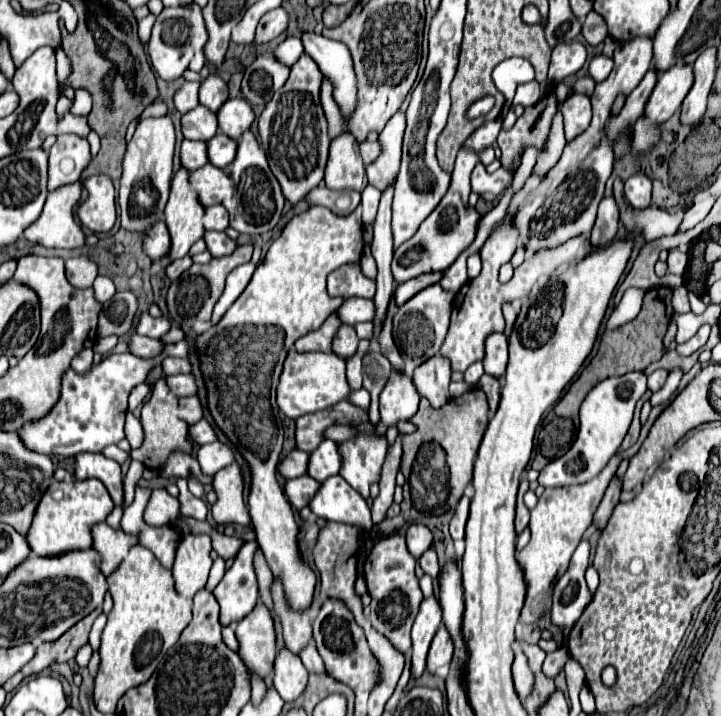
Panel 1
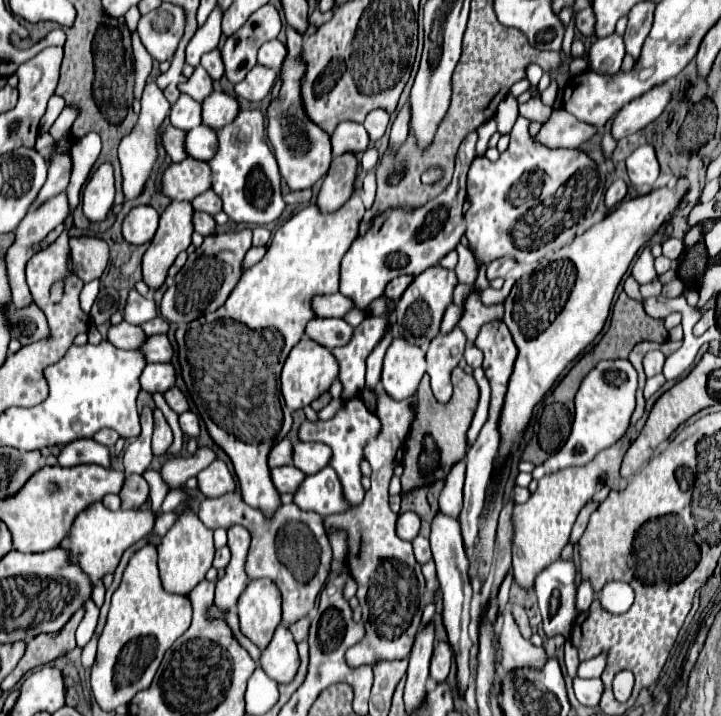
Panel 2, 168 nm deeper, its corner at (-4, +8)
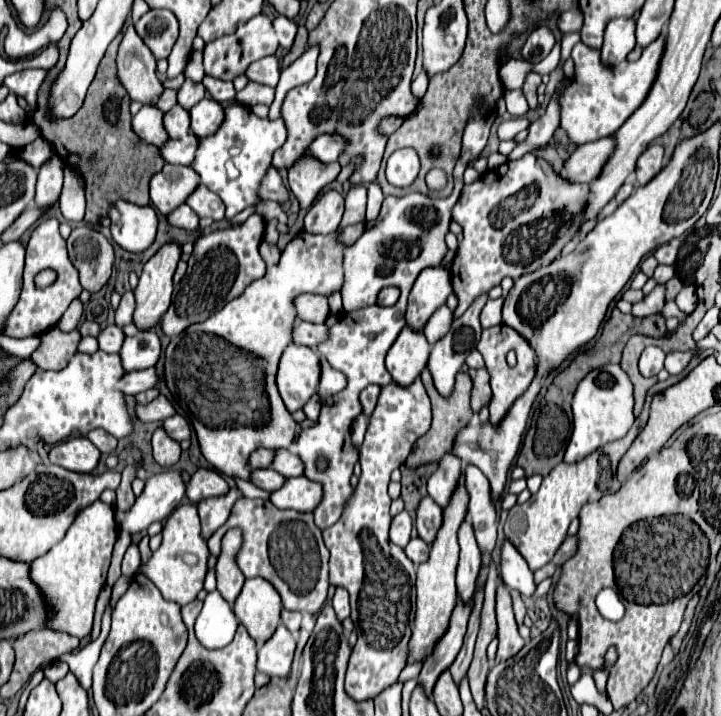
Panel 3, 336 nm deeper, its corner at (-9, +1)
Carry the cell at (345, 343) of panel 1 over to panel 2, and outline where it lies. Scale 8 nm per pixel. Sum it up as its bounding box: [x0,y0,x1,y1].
[304,317,352,349]

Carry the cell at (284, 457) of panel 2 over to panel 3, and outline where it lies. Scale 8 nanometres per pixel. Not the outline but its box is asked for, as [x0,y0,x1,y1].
[249,448,275,468]

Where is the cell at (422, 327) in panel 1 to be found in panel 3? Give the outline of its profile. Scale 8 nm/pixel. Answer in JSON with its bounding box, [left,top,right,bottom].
[405,268,453,332]

